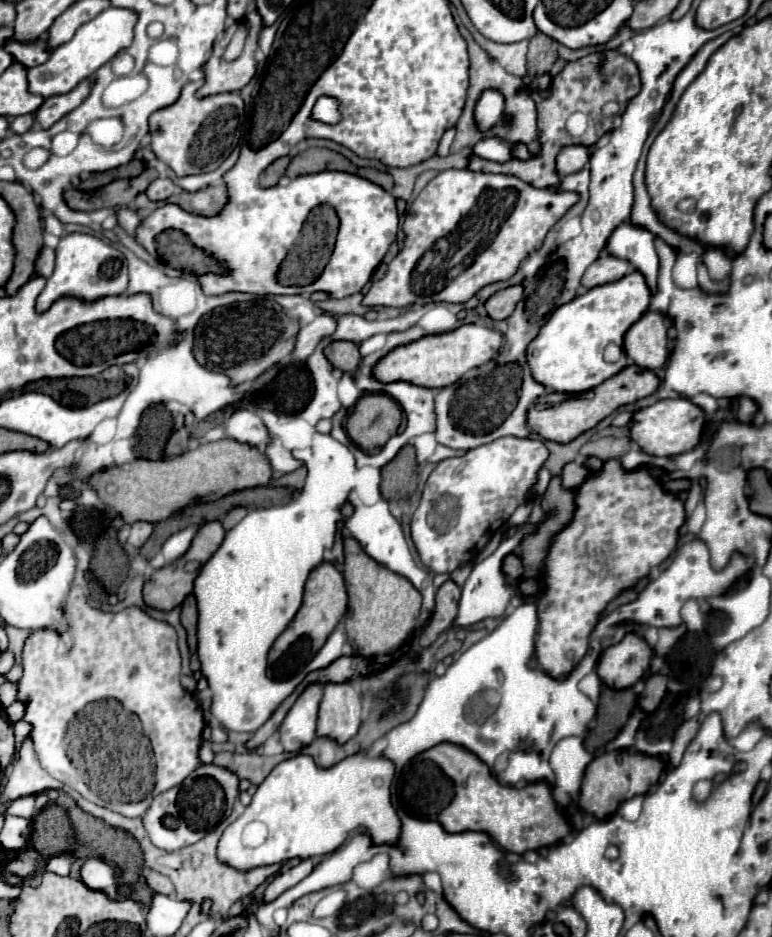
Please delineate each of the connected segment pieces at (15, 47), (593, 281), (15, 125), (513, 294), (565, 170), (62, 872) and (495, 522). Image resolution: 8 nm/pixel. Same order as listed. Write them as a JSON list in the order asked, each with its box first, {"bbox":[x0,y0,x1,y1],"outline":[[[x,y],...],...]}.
[{"bbox":[6,38,50,70],"outline":[[[38,38],[34,44],[8,42],[6,50],[10,50],[10,54],[14,54],[14,62],[22,62],[22,66],[26,66],[28,70],[34,68],[34,66],[44,64],[50,56],[50,52],[46,50],[44,38]]]},{"bbox":[582,252,632,288],"outline":[[[602,252],[598,256],[598,260],[594,260],[586,274],[582,276],[582,286],[584,288],[594,288],[594,286],[600,286],[600,284],[606,284],[606,282],[614,282],[622,276],[626,276],[628,272],[632,272],[632,264],[622,260],[622,258],[616,258],[612,256],[610,252]]]},{"bbox":[10,114,34,134],"outline":[[[24,114],[24,116],[16,116],[10,120],[10,130],[14,134],[24,134],[26,130],[30,130],[30,126],[34,124],[34,114]]]},{"bbox":[484,286,524,320],"outline":[[[510,286],[510,288],[504,288],[504,290],[496,292],[494,296],[490,296],[484,304],[488,316],[492,320],[506,320],[514,312],[516,304],[520,302],[522,292],[524,292],[522,286]]]},{"bbox":[556,146,590,176],"outline":[[[566,146],[560,150],[556,158],[556,170],[562,176],[574,174],[586,168],[590,162],[590,148],[588,146]]]},{"bbox":[46,854,70,876],"outline":[[[58,854],[58,856],[54,856],[54,858],[48,860],[46,870],[54,872],[58,876],[68,876],[68,872],[70,872],[70,858],[66,854]]]},{"bbox":[410,436,548,574],"outline":[[[508,436],[508,438],[498,438],[490,444],[478,446],[474,450],[468,450],[468,454],[462,458],[442,460],[426,482],[422,502],[410,526],[412,542],[418,550],[422,564],[426,564],[432,572],[442,574],[472,562],[478,556],[478,552],[482,552],[482,548],[490,542],[494,532],[512,516],[516,506],[524,500],[524,496],[528,494],[530,486],[536,480],[536,472],[540,470],[546,458],[548,458],[548,450],[540,440]]]}]

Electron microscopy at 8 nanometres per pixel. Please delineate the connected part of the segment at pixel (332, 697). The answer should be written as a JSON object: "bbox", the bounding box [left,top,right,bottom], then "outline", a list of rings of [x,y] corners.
{"bbox":[318,682,362,744],"outline":[[[328,682],[324,688],[324,698],[320,702],[318,714],[318,736],[334,738],[338,744],[348,742],[360,726],[362,714],[362,696],[350,684],[332,684]]]}

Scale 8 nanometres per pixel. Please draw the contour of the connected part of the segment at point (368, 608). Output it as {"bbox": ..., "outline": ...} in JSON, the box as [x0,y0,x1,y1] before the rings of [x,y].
{"bbox":[344,538,422,656],"outline":[[[354,538],[344,540],[344,556],[344,580],[348,588],[348,612],[344,624],[348,642],[352,648],[358,648],[356,654],[360,656],[390,654],[400,648],[414,630],[420,616],[422,596],[408,578],[374,562]]]}

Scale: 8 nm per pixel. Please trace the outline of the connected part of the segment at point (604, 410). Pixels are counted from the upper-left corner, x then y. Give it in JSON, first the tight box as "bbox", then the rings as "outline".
{"bbox":[528,366,660,442],"outline":[[[626,366],[614,378],[598,384],[596,388],[582,394],[564,394],[564,392],[548,392],[538,398],[528,410],[528,426],[532,432],[540,434],[546,440],[554,442],[570,442],[578,434],[594,428],[600,420],[610,416],[620,406],[632,404],[640,398],[654,394],[660,386],[660,378],[652,370],[642,370],[640,366]]]}

